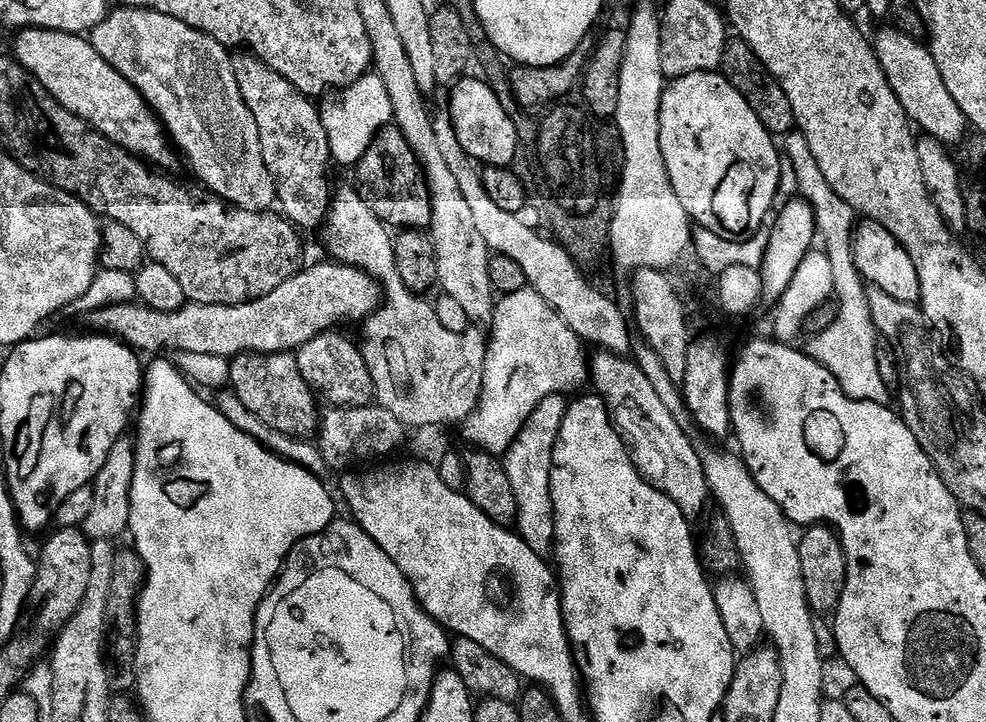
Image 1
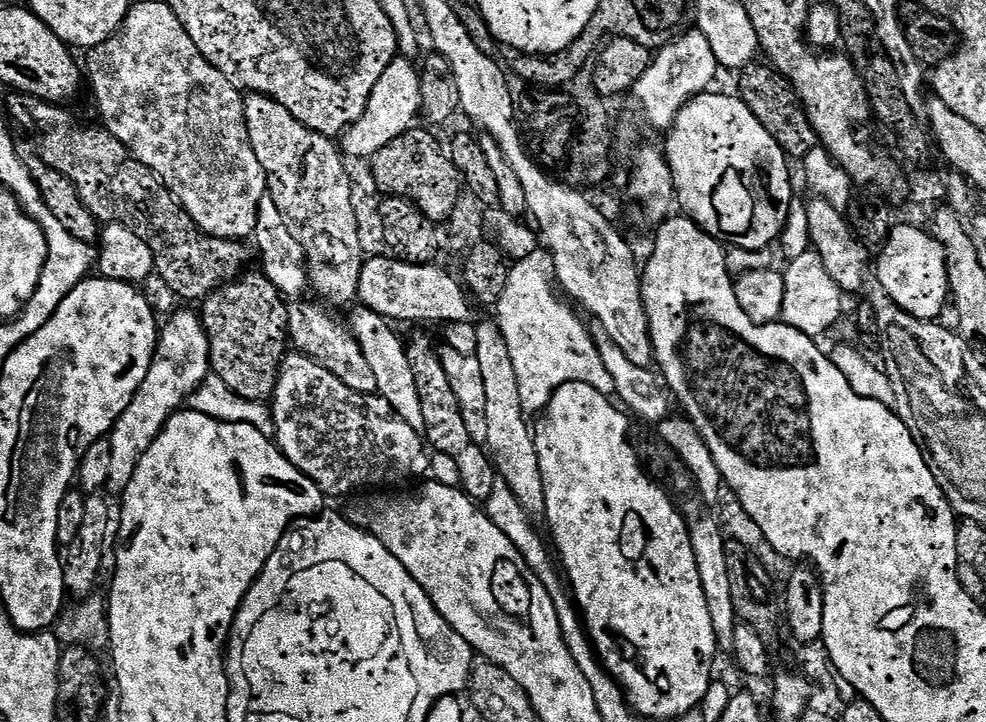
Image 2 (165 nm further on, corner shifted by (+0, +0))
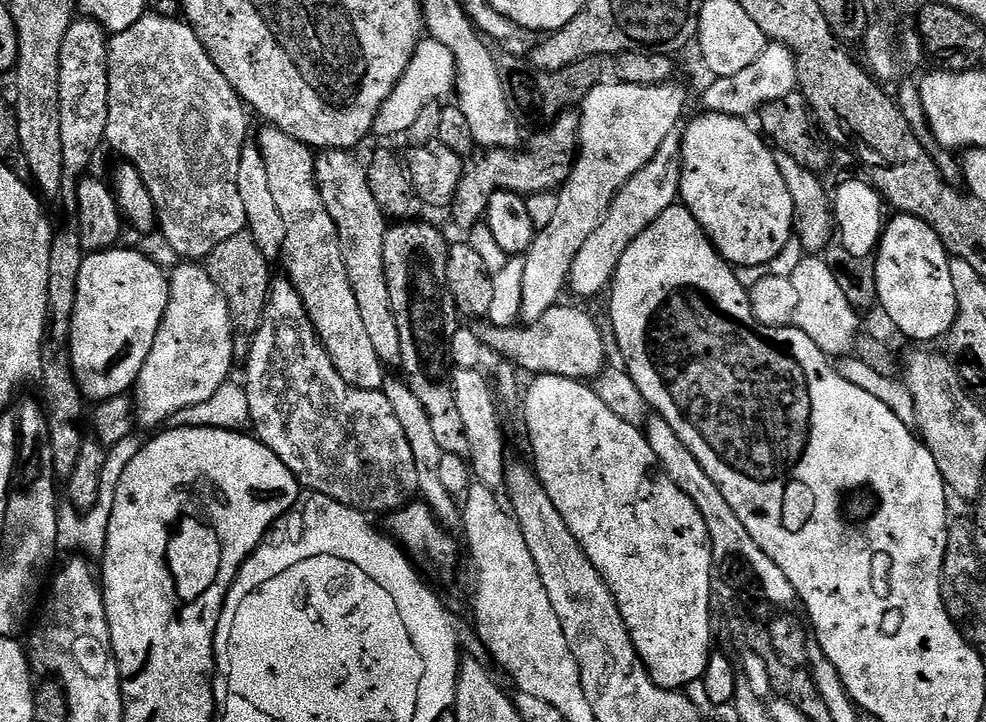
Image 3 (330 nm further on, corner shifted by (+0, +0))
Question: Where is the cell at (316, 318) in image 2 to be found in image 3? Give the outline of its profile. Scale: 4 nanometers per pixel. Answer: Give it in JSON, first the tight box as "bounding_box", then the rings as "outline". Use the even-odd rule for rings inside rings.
{"bounding_box":[258,126,386,392],"outline":[[[264,126],[261,130],[258,147],[266,162],[270,191],[282,214],[282,223],[286,225],[282,260],[288,271],[285,272],[287,279],[292,281],[296,293],[302,298],[310,322],[316,327],[316,335],[334,362],[334,370],[338,370],[350,386],[367,392],[381,391],[386,379],[386,365],[380,361],[374,342],[370,342],[362,323],[358,298],[354,298],[340,249],[336,223],[320,190],[313,149],[271,126]]]}

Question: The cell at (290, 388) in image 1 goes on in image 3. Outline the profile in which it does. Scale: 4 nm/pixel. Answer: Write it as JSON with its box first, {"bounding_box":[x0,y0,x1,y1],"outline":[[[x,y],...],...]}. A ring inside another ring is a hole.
{"bounding_box":[206,231,274,362],"outline":[[[242,231],[234,234],[234,238],[226,238],[226,242],[222,242],[222,246],[214,246],[214,250],[206,257],[206,267],[210,278],[222,290],[232,315],[234,357],[240,362],[247,361],[248,351],[252,346],[252,335],[256,333],[264,317],[264,308],[268,304],[268,293],[274,279],[274,273],[268,269],[271,268],[270,262],[264,257],[262,250],[258,250],[254,238],[249,236],[247,231]]]}

